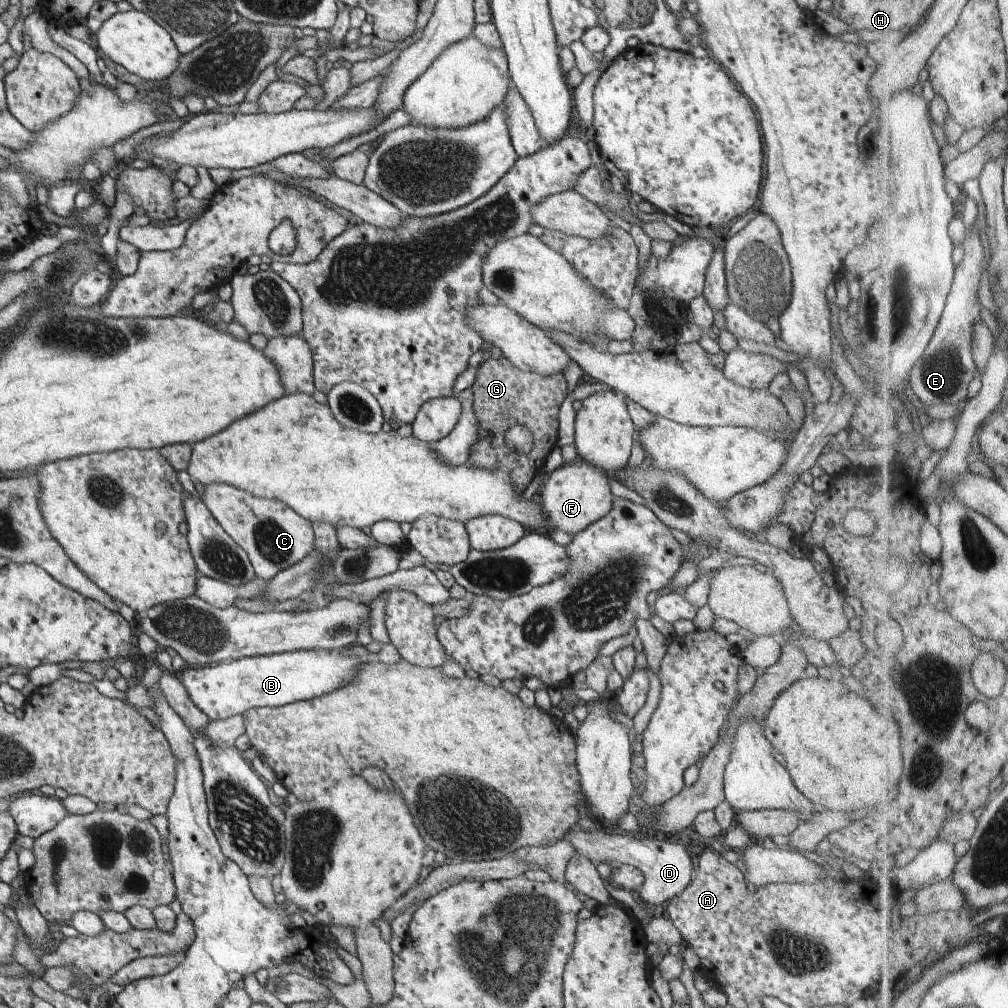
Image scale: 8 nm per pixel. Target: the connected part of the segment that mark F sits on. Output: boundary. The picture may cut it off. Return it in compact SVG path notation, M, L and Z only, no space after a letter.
M584 460L560 465L545 476L542 490L543 513L549 519L550 530L558 529L568 534L578 534L587 526L606 516L613 507L614 495L610 491L610 475Z

